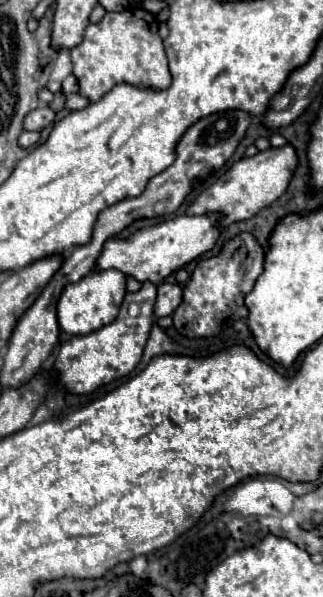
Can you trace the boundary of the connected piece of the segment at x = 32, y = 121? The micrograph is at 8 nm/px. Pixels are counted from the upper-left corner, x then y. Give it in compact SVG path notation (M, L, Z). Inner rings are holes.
M38 107L24 117L24 131L42 131L54 121L54 111L50 107Z

